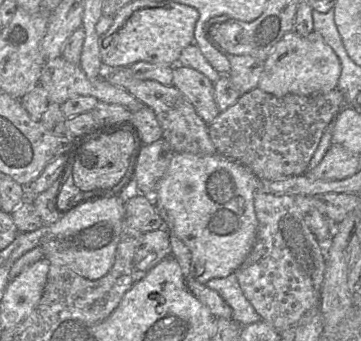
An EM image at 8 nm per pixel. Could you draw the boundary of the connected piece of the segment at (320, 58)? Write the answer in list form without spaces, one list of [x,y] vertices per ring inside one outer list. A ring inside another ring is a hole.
[[[292,30],[282,37],[265,60],[258,88],[277,97],[323,94],[337,87],[340,72],[338,57],[330,46],[322,42],[319,33],[312,32],[303,37]]]

